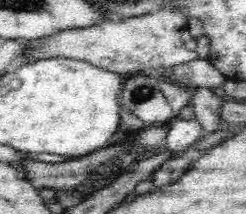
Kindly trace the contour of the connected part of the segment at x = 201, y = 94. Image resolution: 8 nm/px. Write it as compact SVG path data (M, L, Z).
M197 87L192 90L190 104L195 112L195 119L203 126L204 133L216 132L223 128L220 125L220 108L227 98L216 95L208 87Z

